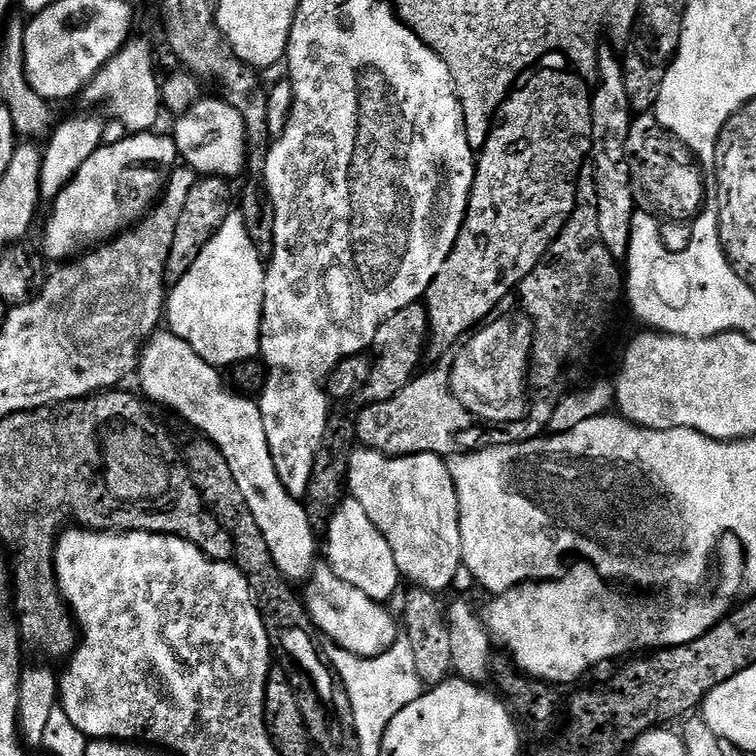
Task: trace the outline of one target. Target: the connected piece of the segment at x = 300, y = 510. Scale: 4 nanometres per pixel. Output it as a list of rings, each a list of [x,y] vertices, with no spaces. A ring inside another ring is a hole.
[[[157,330],[153,332],[152,337],[148,340],[148,343],[144,346],[144,351],[140,353],[140,362],[138,365],[138,377],[140,376],[140,388],[139,391],[143,393],[145,397],[153,405],[161,404],[164,408],[169,408],[172,412],[177,412],[182,419],[188,424],[193,424],[197,428],[197,433],[203,434],[207,439],[211,440],[213,444],[218,446],[218,450],[222,454],[222,458],[226,458],[226,462],[230,466],[230,470],[234,470],[234,482],[238,482],[238,487],[242,489],[242,495],[246,497],[246,506],[250,506],[250,514],[254,514],[254,522],[258,522],[258,530],[262,530],[262,538],[266,538],[266,546],[270,546],[270,554],[274,554],[274,562],[278,566],[280,573],[284,575],[290,582],[297,582],[296,580],[303,581],[305,577],[309,575],[317,567],[318,561],[316,561],[316,535],[318,535],[317,529],[314,527],[312,520],[308,516],[308,509],[297,497],[290,495],[286,490],[286,486],[282,484],[282,478],[278,478],[278,470],[274,470],[274,458],[270,454],[270,442],[266,442],[266,426],[264,425],[264,419],[260,413],[259,403],[255,399],[247,400],[244,396],[239,396],[236,392],[231,392],[230,389],[224,385],[224,380],[220,377],[220,372],[211,364],[208,360],[203,360],[205,357],[199,352],[195,352],[188,343],[182,338],[178,338],[170,330]]]

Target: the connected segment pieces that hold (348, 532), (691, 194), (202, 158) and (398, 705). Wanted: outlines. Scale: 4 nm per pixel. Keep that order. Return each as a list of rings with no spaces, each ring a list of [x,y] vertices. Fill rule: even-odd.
[[[351,498],[341,500],[329,519],[326,535],[328,535],[327,567],[332,568],[334,574],[342,578],[342,582],[348,582],[355,588],[363,588],[372,600],[388,602],[395,594],[396,587],[402,584],[402,577],[394,562],[390,542],[382,538],[378,526],[370,522],[366,510],[362,510],[360,503]]]
[[[640,114],[633,119],[630,140],[634,145],[630,152],[632,159],[630,171],[632,174],[632,199],[635,207],[641,213],[655,216],[664,222],[688,219],[691,221],[703,209],[700,207],[704,204],[704,175],[706,175],[705,169],[698,163],[692,149],[687,148],[668,129],[659,127],[655,119],[648,114]]]
[[[221,98],[204,99],[197,99],[195,104],[175,117],[176,129],[171,129],[170,135],[176,141],[179,159],[193,173],[200,172],[196,174],[221,178],[243,177],[247,162],[247,132],[242,114]]]
[[[397,638],[380,656],[355,656],[353,652],[335,646],[329,649],[326,652],[328,662],[340,677],[340,681],[344,683],[344,689],[348,691],[350,698],[350,706],[354,710],[354,730],[358,734],[358,746],[365,750],[371,748],[378,750],[382,746],[386,726],[394,722],[394,714],[398,714],[398,710],[406,710],[406,706],[410,706],[410,702],[414,702],[420,697],[421,692],[425,691],[426,687],[419,680],[417,667],[414,664],[413,647],[405,638]]]

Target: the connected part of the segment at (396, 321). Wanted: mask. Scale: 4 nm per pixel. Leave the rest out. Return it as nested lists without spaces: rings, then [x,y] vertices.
[[[417,302],[398,310],[398,314],[390,314],[390,318],[378,326],[378,334],[374,334],[370,349],[374,357],[372,369],[358,393],[359,399],[364,399],[363,403],[369,405],[394,398],[421,371],[420,359],[425,359],[427,346],[428,310],[423,303]]]

